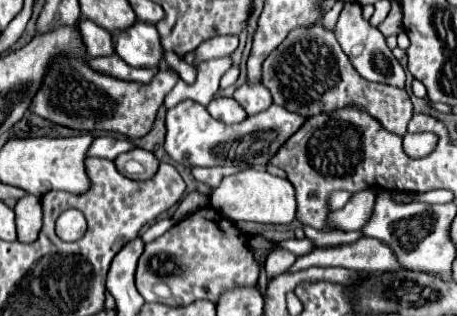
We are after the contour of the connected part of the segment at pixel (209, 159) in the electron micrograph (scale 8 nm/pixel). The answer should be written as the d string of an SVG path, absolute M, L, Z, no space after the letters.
M185 100L177 104L175 108L167 110L165 116L165 150L169 156L185 164L189 168L193 166L239 166L239 164L251 164L251 166L267 166L277 154L277 150L303 126L305 118L293 112L287 112L281 106L269 106L267 110L249 116L245 122L239 124L225 124L217 122L205 106Z

